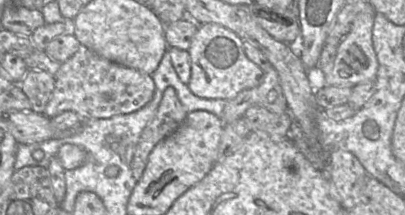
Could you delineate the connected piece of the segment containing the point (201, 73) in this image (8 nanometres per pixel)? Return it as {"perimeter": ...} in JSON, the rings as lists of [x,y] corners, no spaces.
{"perimeter":[[[199,24],[187,51],[191,63],[191,77],[187,85],[198,97],[229,100],[243,90],[256,87],[262,81],[263,71],[247,57],[244,41],[222,25]]]}

